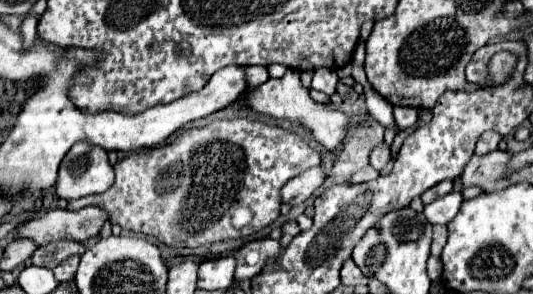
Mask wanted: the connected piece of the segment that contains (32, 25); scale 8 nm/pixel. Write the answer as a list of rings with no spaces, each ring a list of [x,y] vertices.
[[[37,17],[33,19],[25,19],[23,21],[23,25],[21,25],[21,35],[23,35],[23,49],[25,51],[29,51],[31,49],[31,45],[33,45],[33,41],[37,39]]]

